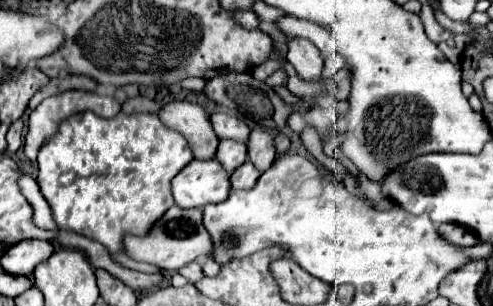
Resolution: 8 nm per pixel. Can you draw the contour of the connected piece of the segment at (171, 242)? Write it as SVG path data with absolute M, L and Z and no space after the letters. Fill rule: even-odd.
M171 206L165 216L149 230L147 236L125 236L125 254L133 260L143 260L149 264L157 264L163 270L179 270L181 266L205 258L213 252L213 240L203 226L203 210L201 208L179 208Z

